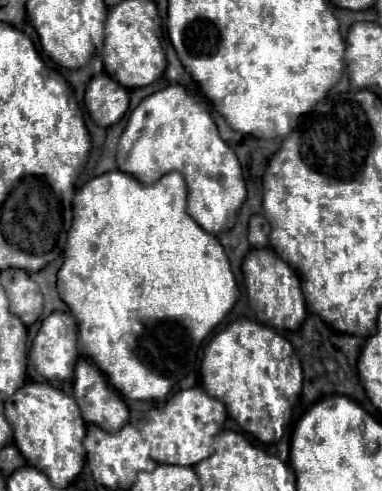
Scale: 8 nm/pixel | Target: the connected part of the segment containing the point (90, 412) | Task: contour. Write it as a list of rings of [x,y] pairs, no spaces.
[[[84,358],[76,364],[74,398],[82,410],[82,418],[106,432],[118,432],[130,420],[126,402],[108,386],[104,374]]]

